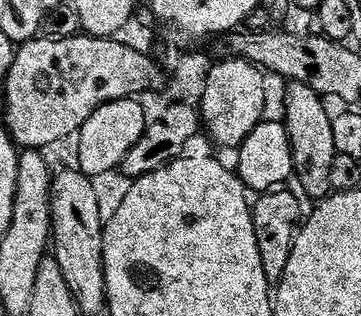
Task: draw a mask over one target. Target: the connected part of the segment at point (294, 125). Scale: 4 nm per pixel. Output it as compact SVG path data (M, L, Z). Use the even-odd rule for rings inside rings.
M289 84L284 90L285 103L282 108L282 122L288 129L290 147L293 151L294 181L304 188L303 196L323 199L333 192L330 171L337 151L334 145L333 114L328 114L325 98L310 87Z

